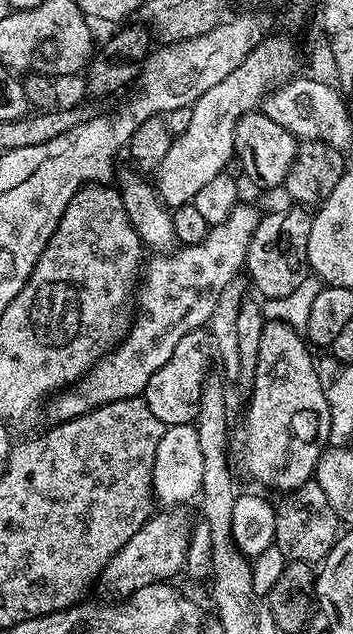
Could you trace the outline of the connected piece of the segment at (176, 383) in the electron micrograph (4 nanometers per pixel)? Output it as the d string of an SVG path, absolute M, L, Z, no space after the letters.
M208 329L187 332L187 336L181 337L179 344L175 344L171 360L167 360L167 364L163 364L163 368L159 368L159 372L155 372L151 380L147 380L143 395L145 403L165 427L196 423L197 414L201 410L203 388L210 377L209 358L211 362L214 350L213 339L210 338Z

